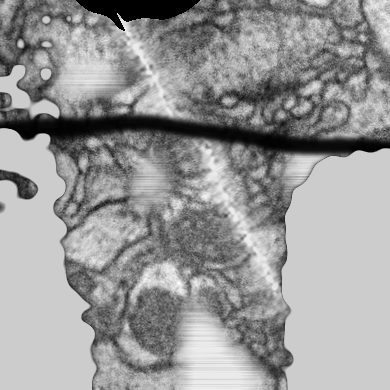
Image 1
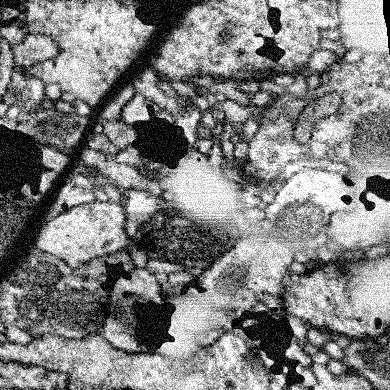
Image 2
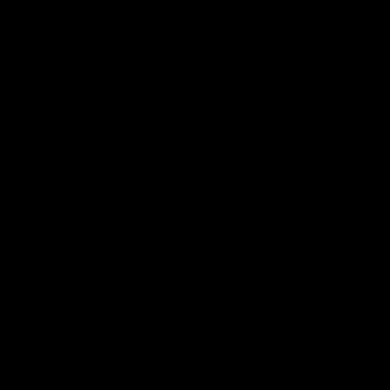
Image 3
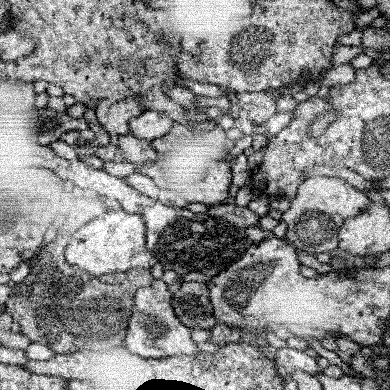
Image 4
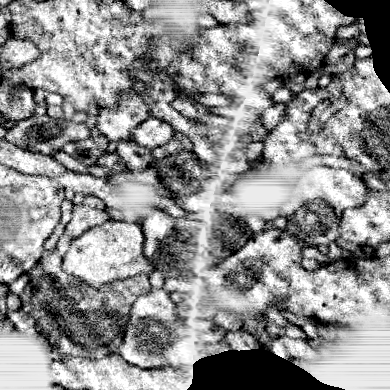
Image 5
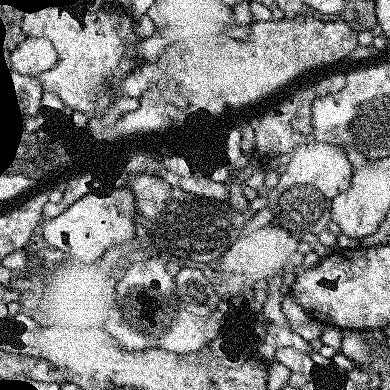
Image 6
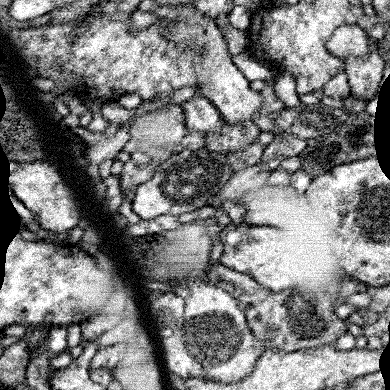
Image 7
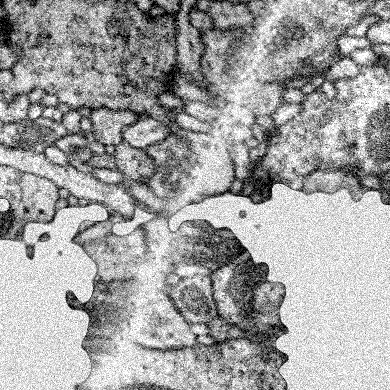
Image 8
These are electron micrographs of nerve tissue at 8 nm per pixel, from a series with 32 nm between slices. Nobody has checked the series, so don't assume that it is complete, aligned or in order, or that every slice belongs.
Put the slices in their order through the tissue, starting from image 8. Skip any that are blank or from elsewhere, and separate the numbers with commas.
8, 4, 5, 2, 6, 1, 7

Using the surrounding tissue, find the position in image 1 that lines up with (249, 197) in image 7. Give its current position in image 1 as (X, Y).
(129, 174)

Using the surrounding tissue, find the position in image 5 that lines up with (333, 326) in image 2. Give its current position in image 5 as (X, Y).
(341, 321)

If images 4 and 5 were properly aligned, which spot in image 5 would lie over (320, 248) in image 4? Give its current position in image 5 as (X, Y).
(321, 239)

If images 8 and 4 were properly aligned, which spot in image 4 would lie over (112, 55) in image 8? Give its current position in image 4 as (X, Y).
(116, 48)

